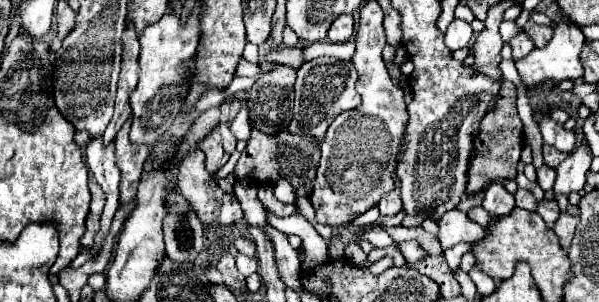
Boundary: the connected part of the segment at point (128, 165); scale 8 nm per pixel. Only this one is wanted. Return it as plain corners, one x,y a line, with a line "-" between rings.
130,120
118,132
114,146
116,146
116,166
120,168
120,204
128,204
136,196
138,176
142,172
142,164
148,158
148,148
138,148
128,140

